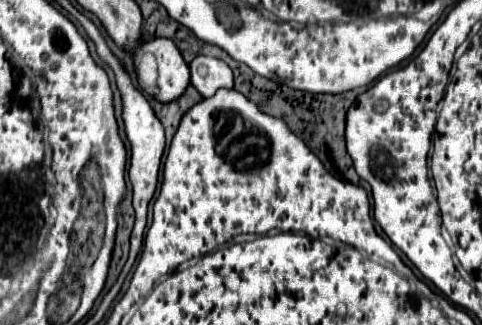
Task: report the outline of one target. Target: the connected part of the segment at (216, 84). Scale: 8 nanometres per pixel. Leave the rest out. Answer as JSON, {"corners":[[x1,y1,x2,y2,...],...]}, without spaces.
{"corners":[[196,57,190,65,192,73,192,85,198,89,198,93,208,99,212,97,218,89,232,89,234,79,232,79,232,69,214,57]]}

